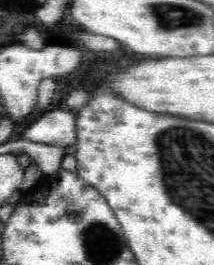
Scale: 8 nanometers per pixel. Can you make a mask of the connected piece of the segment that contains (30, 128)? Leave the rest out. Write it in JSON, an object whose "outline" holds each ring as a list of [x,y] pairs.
{"outline":[[[55,109],[42,113],[42,116],[35,121],[30,122],[25,130],[19,135],[20,138],[32,141],[34,143],[45,143],[48,145],[66,148],[69,145],[75,144],[75,111]]]}

